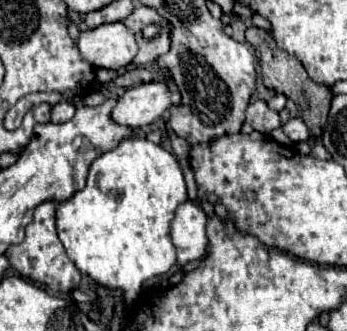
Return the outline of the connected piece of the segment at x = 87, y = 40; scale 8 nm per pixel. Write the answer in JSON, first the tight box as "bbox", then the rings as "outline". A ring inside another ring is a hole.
{"bbox":[77,22,137,70],"outline":[[[123,22],[103,24],[79,34],[77,48],[81,56],[97,68],[119,70],[133,64],[137,56],[137,40]]]}

